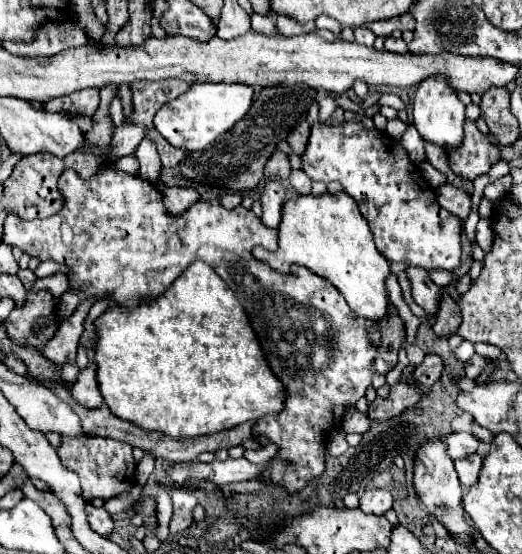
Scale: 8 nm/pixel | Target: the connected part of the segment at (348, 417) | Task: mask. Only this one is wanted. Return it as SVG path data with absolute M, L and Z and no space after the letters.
M347 408L345 410L345 416L343 416L343 430L345 432L357 432L357 434L363 434L367 428L369 428L369 418L367 414L359 412L357 408Z

